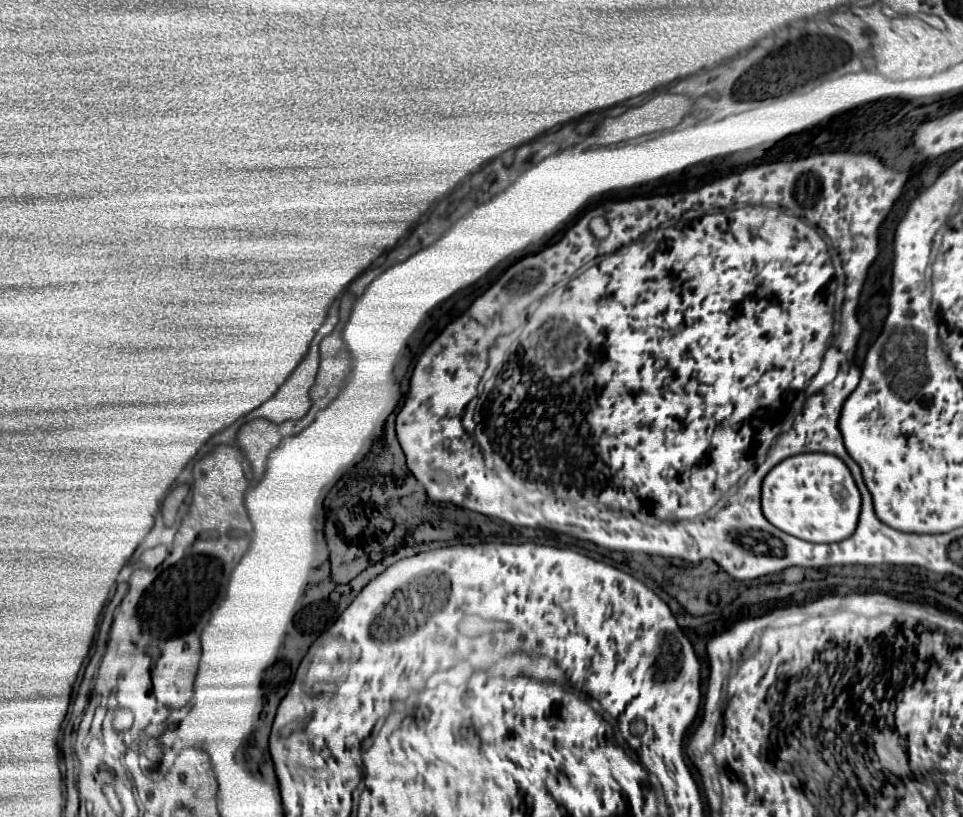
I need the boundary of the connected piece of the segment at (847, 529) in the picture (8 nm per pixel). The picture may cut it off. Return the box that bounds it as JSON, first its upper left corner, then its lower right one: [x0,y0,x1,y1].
[761,453,861,543]

